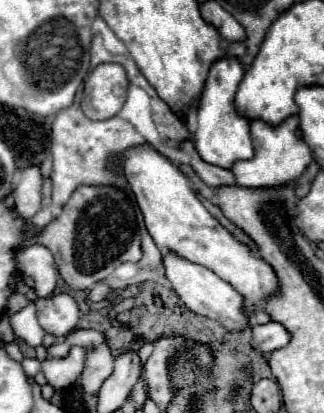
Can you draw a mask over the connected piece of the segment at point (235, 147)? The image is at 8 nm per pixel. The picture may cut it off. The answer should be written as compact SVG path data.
M218 59L208 73L202 99L198 103L198 129L194 133L194 147L206 163L230 169L236 161L242 159L252 159L254 149L252 149L252 139L250 139L250 123L248 119L240 117L238 111L234 109L234 95L236 87L244 75L242 63L238 59Z

